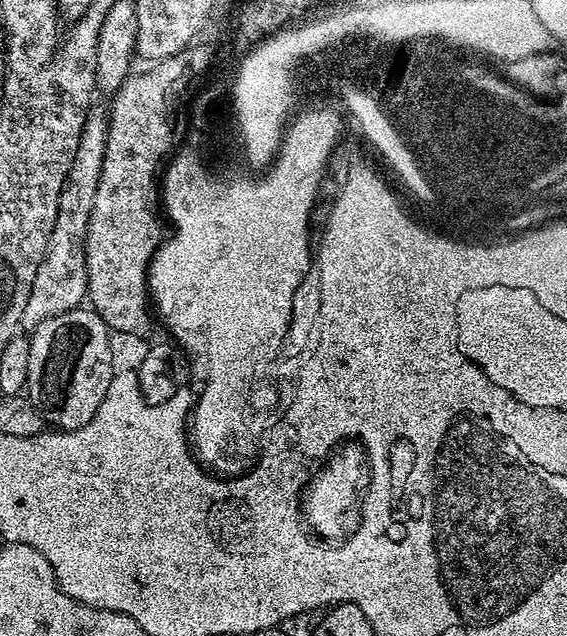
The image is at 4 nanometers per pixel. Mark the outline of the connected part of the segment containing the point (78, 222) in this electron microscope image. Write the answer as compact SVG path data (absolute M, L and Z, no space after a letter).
M100 102L93 103L83 123L82 136L79 138L78 150L67 178L59 194L58 215L55 218L54 230L46 244L43 261L39 263L38 274L31 287L23 311L21 325L28 330L35 329L42 321L60 313L79 307L87 297L88 279L85 264L85 236L88 233L90 213L94 206L94 195L97 193L98 180L101 177L102 158L105 157L106 138L108 137L107 107Z

